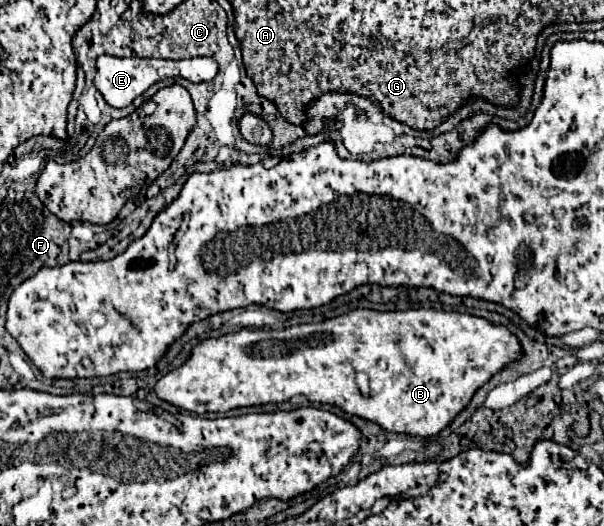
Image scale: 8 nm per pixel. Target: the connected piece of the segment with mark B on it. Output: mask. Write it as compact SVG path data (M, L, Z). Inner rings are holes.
M357 308L319 324L299 324L285 330L245 328L235 334L205 340L191 352L181 368L157 382L155 392L161 400L195 414L223 414L235 408L281 404L295 394L303 394L309 402L339 406L347 414L379 424L383 430L427 438L449 426L449 422L469 404L475 390L511 360L517 360L519 352L519 340L505 326L495 326L485 318L433 308L405 312ZM357 372L367 372L371 378L373 388L369 398L363 398L355 384Z

